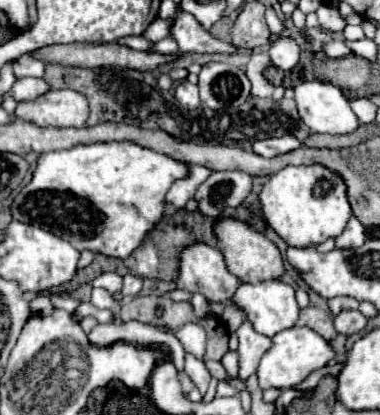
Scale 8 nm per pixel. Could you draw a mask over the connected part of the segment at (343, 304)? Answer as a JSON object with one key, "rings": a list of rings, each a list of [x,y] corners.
{"rings":[[[336,296],[336,298],[328,300],[328,306],[330,306],[330,312],[336,316],[342,310],[356,310],[360,306],[360,302],[350,296]]]}

